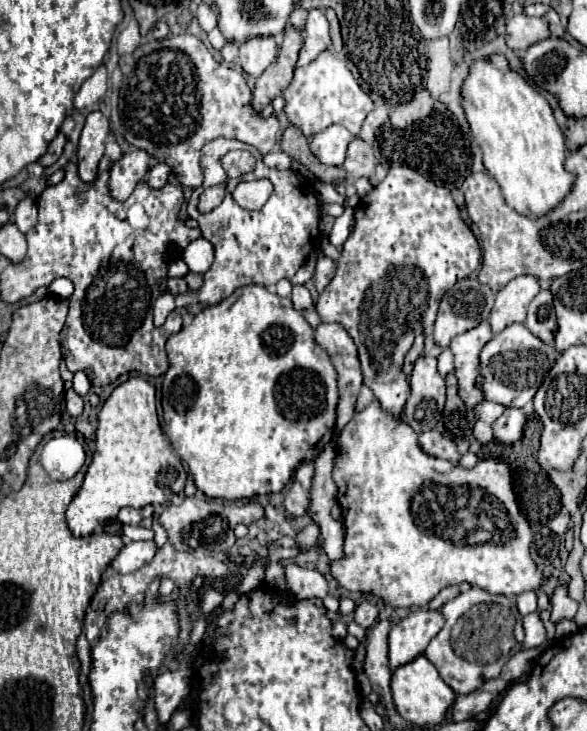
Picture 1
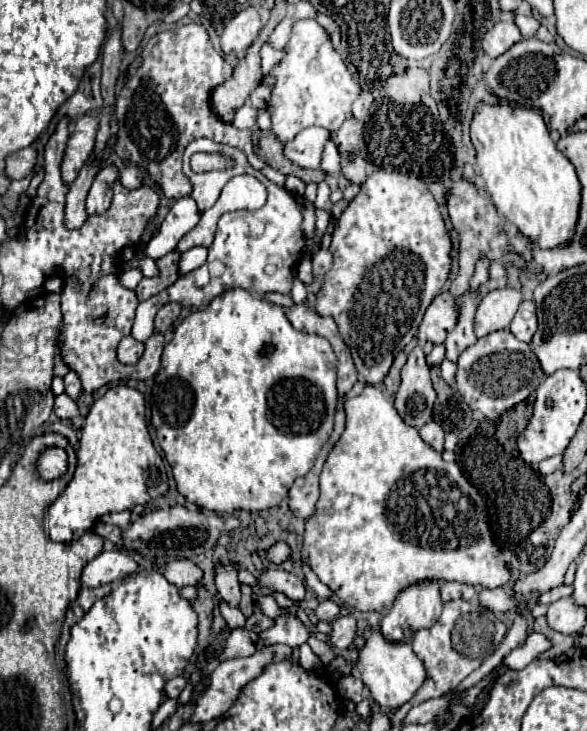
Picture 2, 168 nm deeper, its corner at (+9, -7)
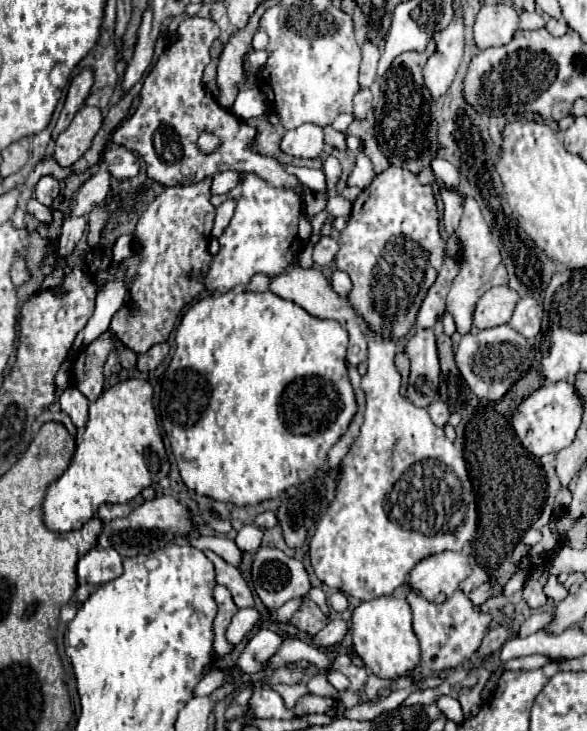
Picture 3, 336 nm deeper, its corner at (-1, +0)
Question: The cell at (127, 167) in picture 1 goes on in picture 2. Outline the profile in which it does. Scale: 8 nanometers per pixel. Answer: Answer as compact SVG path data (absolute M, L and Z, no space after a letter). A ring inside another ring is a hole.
M105 165L95 177L89 195L87 195L87 213L105 213L109 209L109 201L113 199L113 185L119 179L119 169L115 165Z

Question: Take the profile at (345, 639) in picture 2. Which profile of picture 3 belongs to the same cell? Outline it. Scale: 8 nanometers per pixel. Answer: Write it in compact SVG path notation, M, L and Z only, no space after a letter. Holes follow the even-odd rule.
M337 618L337 620L331 620L323 630L319 630L313 636L313 644L323 646L323 648L331 646L331 644L341 644L345 634L347 634L347 624L345 624L345 620Z

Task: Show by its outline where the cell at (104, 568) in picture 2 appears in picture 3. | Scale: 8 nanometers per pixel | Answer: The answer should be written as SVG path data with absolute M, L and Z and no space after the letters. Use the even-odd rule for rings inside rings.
M91 548L77 562L77 578L93 586L101 586L111 578L117 578L121 572L121 556L115 550L107 548Z

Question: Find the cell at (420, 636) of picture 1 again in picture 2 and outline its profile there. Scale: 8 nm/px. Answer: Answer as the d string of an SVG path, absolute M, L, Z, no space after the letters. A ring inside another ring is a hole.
M425 581L407 587L399 593L387 617L383 617L381 633L387 641L409 643L411 637L405 637L405 629L411 629L413 633L417 629L429 629L429 625L437 623L441 607L443 603L439 597L439 583Z

